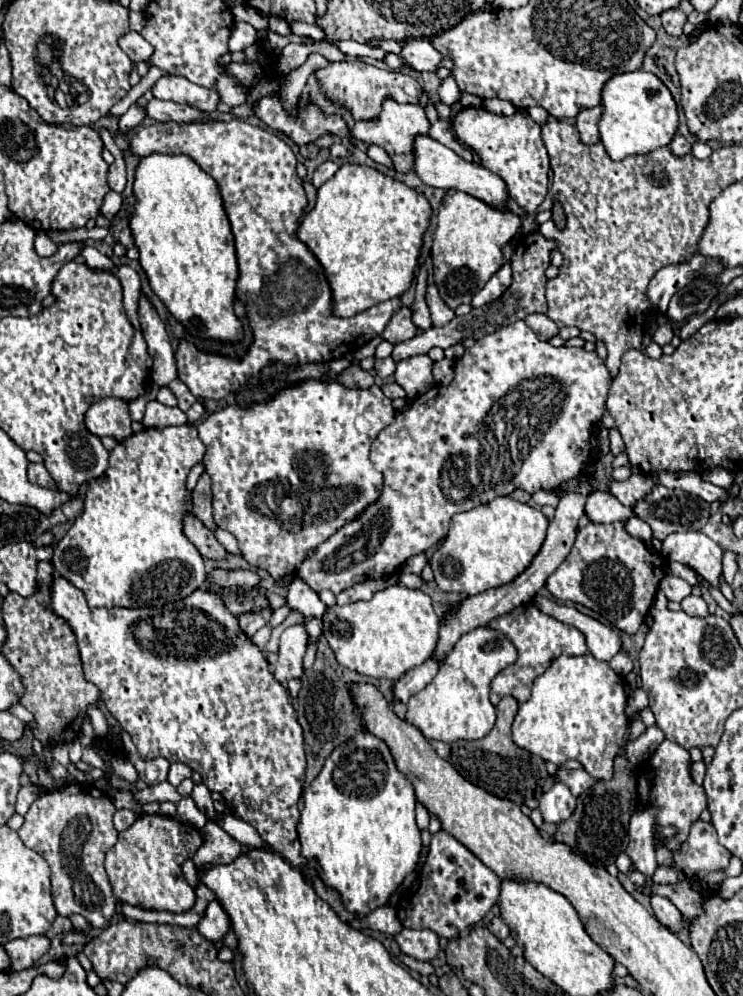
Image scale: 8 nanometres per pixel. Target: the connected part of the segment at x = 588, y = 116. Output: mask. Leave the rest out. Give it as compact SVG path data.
M596 106L596 108L582 110L576 116L576 128L580 130L580 136L582 136L582 142L584 144L594 144L594 142L600 140L598 120L602 118L602 112L604 112L604 108L602 106Z

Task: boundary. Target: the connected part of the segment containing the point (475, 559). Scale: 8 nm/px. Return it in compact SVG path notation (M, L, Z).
M500 496L488 504L454 514L448 536L430 558L438 588L444 592L464 592L474 596L488 588L508 584L522 574L526 564L538 554L538 548L546 538L546 528L548 520L540 510L516 502L510 496Z

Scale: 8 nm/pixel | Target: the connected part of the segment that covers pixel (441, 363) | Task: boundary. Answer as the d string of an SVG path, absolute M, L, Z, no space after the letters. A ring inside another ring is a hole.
M442 358L438 362L434 362L434 380L442 386L450 384L450 380L454 378L454 362L448 358Z

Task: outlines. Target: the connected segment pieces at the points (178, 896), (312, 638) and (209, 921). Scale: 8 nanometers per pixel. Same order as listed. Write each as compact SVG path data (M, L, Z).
M140 814L128 830L120 832L116 846L106 852L104 866L114 896L120 902L144 906L146 910L166 910L174 914L190 910L196 902L196 894L194 888L186 884L180 864L192 856L200 844L202 838L192 826L178 824L160 814Z
M310 618L308 622L304 622L304 626L306 626L306 634L308 634L308 644L316 644L316 640L318 640L320 634L322 634L320 620L318 620L318 618Z
M212 900L202 916L202 920L196 924L196 930L210 942L218 942L224 938L224 934L230 930L230 920L222 906Z

